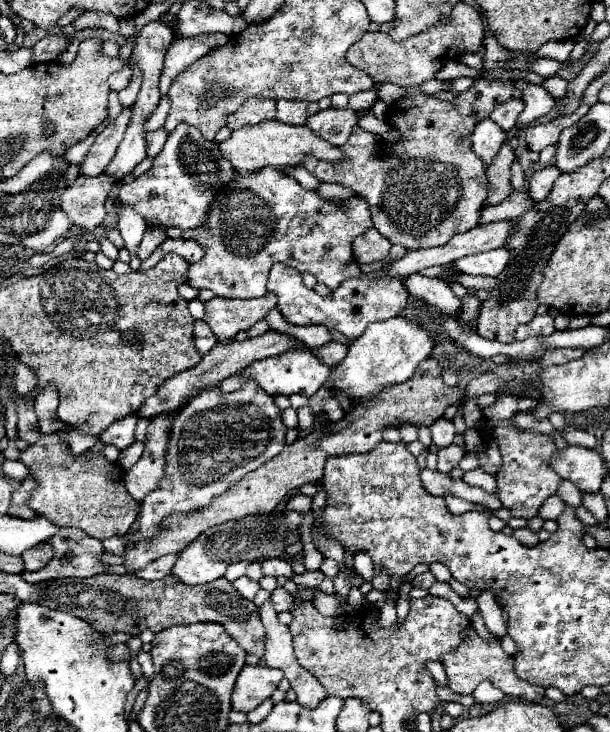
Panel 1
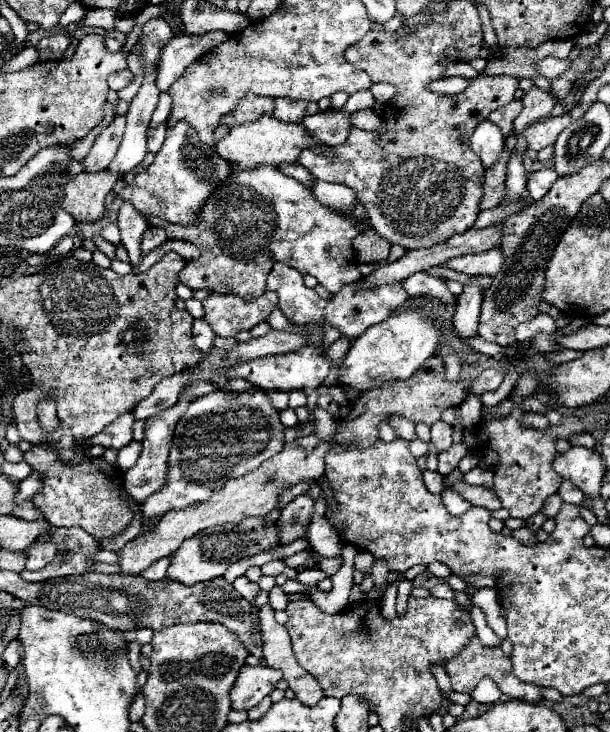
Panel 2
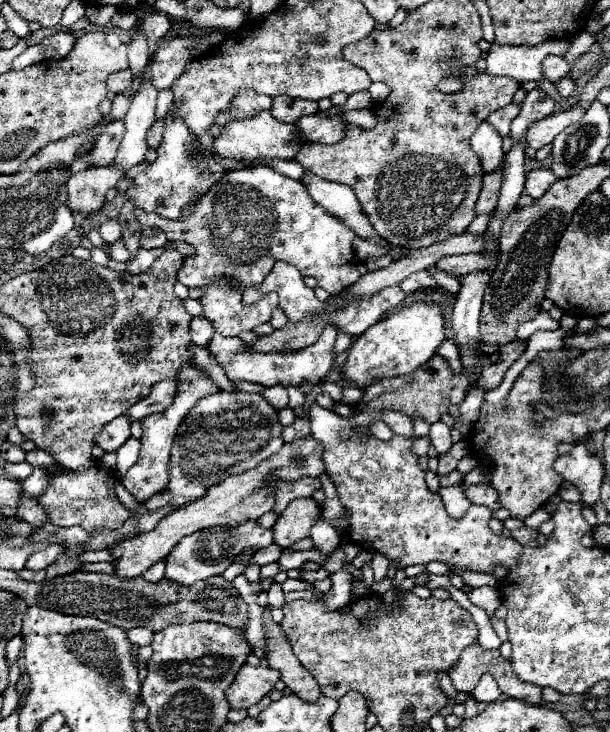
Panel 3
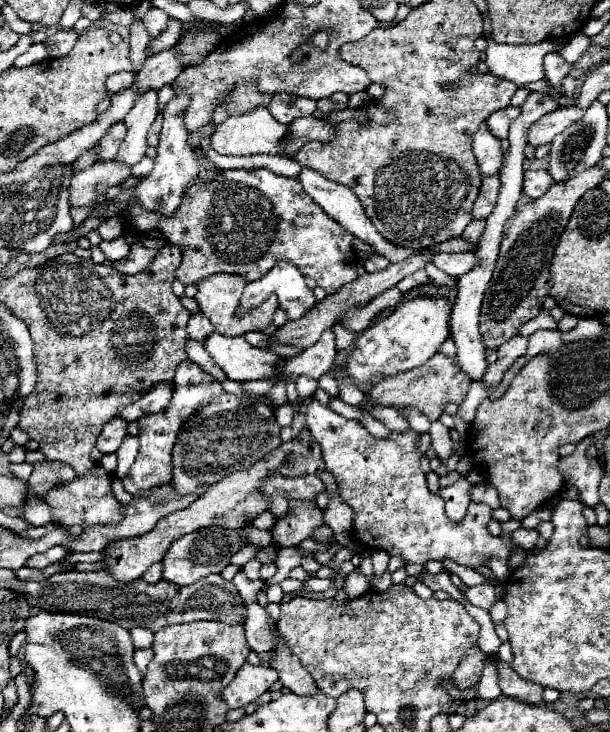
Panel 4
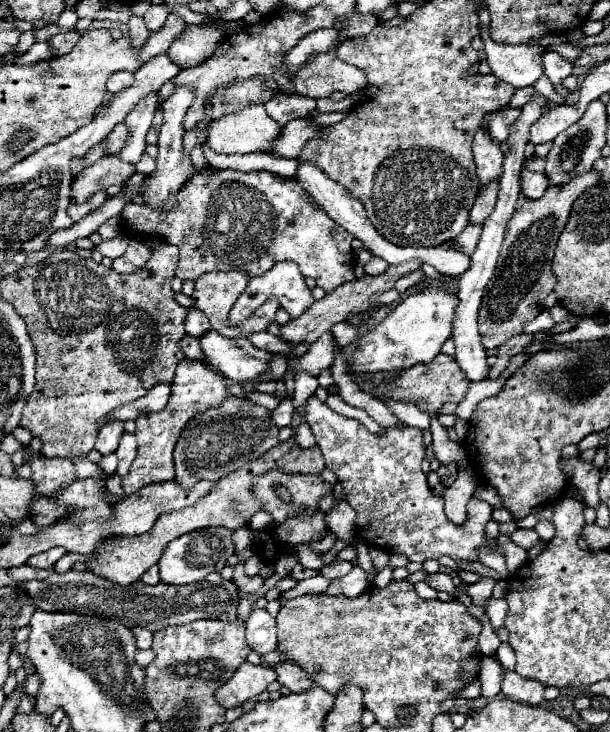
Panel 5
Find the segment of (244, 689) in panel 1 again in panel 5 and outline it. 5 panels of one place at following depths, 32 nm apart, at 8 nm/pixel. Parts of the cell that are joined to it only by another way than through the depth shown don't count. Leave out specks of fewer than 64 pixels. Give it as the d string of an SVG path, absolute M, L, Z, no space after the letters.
M244 662L232 676L232 680L216 692L216 698L220 698L220 702L226 708L236 708L262 694L274 680L276 672L272 666L268 664L254 666L250 662Z

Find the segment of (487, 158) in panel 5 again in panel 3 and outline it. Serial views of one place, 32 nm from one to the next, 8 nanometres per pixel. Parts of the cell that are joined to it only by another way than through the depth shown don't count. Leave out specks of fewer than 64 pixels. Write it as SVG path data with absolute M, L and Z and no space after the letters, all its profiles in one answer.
M486 120L476 128L476 132L470 138L472 150L478 154L484 172L494 172L504 156L502 150L502 138L496 132L494 126L490 126Z

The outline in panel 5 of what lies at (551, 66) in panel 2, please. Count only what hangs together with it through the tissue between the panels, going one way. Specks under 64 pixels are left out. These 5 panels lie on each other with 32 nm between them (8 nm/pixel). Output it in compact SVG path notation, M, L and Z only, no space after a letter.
M546 52L544 54L544 74L550 78L550 82L554 84L554 88L562 96L566 96L562 80L572 74L572 68L574 68L574 64L568 62L566 58L562 58L558 52Z

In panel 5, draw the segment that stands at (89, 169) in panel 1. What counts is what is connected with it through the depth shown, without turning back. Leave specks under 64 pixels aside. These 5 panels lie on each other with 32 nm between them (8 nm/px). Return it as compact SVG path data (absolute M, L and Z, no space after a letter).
M120 122L112 128L112 132L104 138L104 144L106 144L106 156L114 156L120 152L120 148L126 144L126 138L128 138L128 132L126 132L126 124Z

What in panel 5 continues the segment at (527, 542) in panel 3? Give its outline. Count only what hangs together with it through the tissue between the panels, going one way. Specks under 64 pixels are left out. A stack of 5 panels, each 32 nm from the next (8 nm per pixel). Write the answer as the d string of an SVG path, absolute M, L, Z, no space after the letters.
M518 528L512 536L512 542L516 544L516 546L520 546L520 548L524 548L524 550L530 550L530 548L534 548L536 544L538 544L538 534L536 534L536 530L524 530L524 528Z

